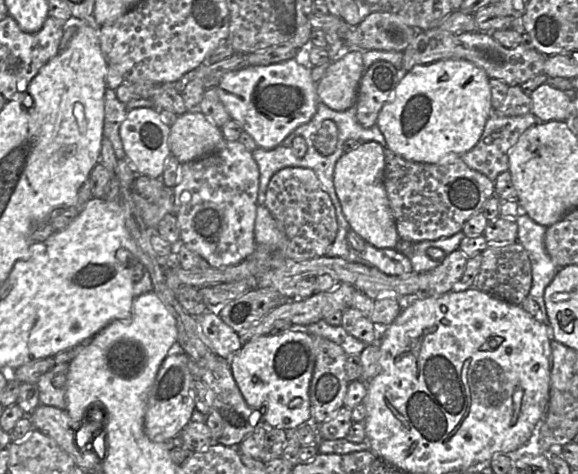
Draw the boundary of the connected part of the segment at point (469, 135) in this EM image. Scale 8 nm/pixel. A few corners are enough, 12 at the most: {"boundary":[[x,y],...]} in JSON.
{"boundary":[[484,69],[401,72],[377,120],[387,148],[437,164],[471,150],[493,112]]}

